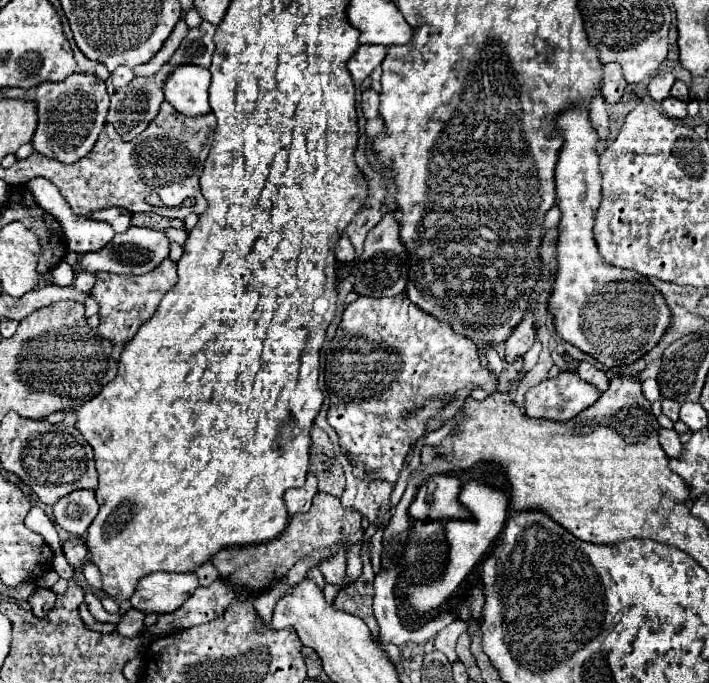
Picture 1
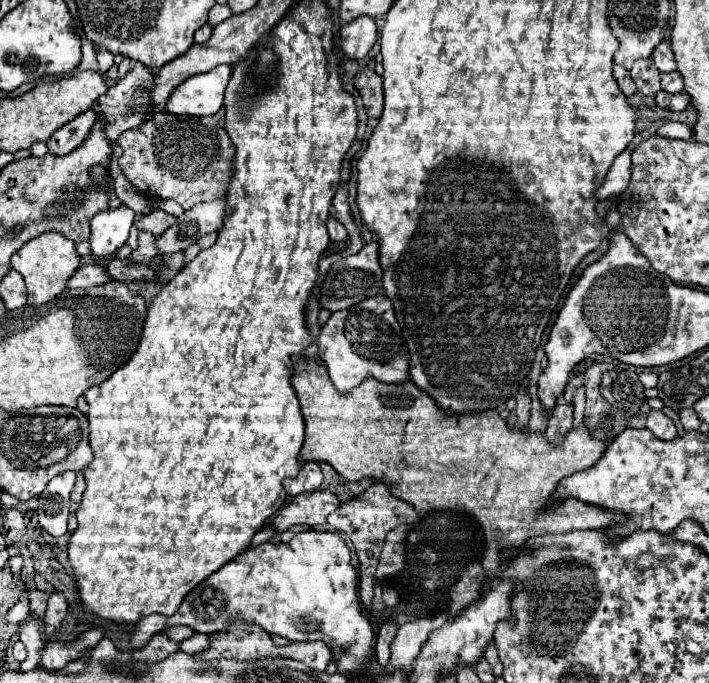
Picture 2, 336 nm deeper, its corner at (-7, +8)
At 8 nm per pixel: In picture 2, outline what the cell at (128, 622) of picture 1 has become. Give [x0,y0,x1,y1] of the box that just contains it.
[179,633,209,655]

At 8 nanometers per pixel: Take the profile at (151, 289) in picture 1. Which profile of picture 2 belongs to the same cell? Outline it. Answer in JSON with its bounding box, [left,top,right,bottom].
[128,231,156,265]

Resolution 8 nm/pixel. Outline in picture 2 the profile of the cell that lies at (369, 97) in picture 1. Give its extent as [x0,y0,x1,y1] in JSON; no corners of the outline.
[356,69,384,117]

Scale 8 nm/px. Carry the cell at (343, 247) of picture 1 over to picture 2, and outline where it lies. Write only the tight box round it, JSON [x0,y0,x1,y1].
[326,217,348,243]

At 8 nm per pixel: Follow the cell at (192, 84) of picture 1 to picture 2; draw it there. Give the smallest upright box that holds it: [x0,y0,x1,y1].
[166,65,232,115]

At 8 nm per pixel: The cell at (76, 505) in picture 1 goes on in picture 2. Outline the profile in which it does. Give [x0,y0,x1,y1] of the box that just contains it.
[38,471,76,537]

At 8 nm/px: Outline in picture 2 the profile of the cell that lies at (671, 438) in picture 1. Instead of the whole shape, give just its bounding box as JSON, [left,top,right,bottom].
[646,411,676,441]

